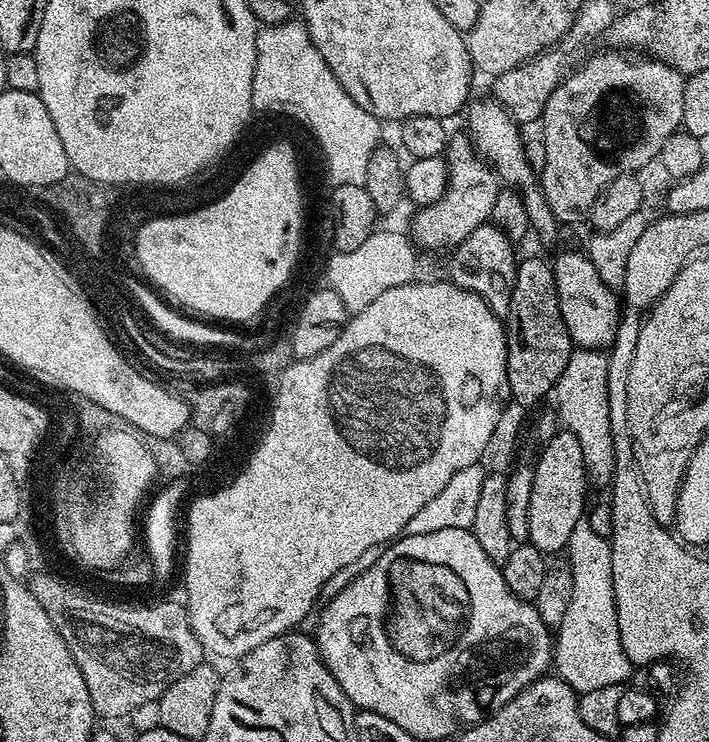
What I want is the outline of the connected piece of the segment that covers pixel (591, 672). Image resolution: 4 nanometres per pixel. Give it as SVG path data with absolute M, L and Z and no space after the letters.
M587 518L580 520L574 525L574 530L570 534L570 542L566 549L566 564L571 568L573 574L573 594L570 595L570 604L566 606L565 617L554 632L554 668L560 679L570 685L577 694L581 692L589 692L590 690L602 690L602 686L614 686L615 684L623 684L629 678L628 675L634 672L634 665L630 662L630 658L626 658L626 650L622 650L622 634L618 630L618 610L614 602L614 566L612 565L612 545L609 537L598 534L591 528Z

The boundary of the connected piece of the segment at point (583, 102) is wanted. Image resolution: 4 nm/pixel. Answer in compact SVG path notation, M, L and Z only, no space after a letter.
M603 50L597 56L592 56L577 72L569 71L561 80L560 84L550 94L550 102L546 102L542 125L544 124L544 169L539 169L539 182L544 190L546 202L549 203L550 210L556 215L561 225L576 224L580 219L587 217L591 213L594 202L599 198L600 193L613 180L621 174L632 174L637 170L635 168L644 168L648 163L655 161L659 157L662 146L666 146L666 138L670 138L676 132L681 131L684 119L682 118L682 98L684 97L684 73L676 68L664 64L655 58L641 58L639 55L629 55L624 50Z

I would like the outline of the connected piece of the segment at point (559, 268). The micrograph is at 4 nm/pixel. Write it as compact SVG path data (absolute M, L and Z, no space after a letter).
M583 251L555 253L556 260L551 261L554 274L554 286L558 290L558 306L562 310L562 322L570 334L576 348L593 350L611 349L618 334L618 322L622 311L622 300L614 289L594 270L594 262Z

